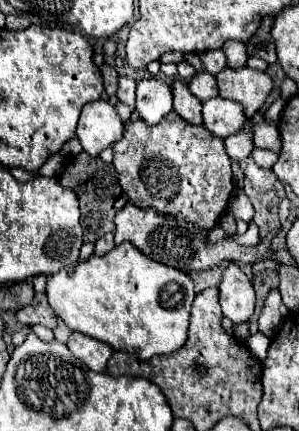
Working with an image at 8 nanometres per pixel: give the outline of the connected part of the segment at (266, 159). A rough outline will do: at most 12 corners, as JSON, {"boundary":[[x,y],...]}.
{"boundary":[[254,148],[252,158],[260,168],[270,170],[278,154]]}

